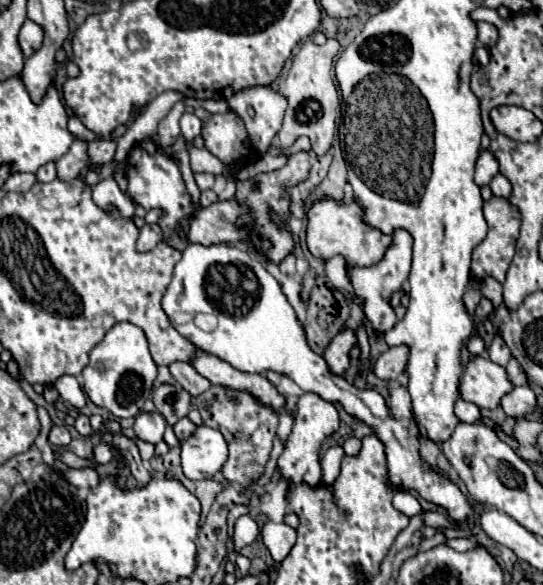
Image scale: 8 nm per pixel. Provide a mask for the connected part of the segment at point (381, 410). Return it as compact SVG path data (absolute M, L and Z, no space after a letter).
M188 243L188 247L182 251L182 259L174 267L174 277L162 299L162 309L170 319L174 319L174 313L178 311L188 315L218 315L220 323L212 333L198 329L194 323L174 323L174 327L198 349L228 361L238 371L264 373L270 369L290 377L304 391L318 393L322 399L332 403L342 403L350 415L368 423L382 439L386 447L390 481L394 487L418 491L426 501L448 509L448 515L456 521L470 519L472 507L464 493L438 471L424 471L418 453L418 439L410 437L406 431L408 421L394 419L382 395L374 389L356 389L346 379L332 375L328 371L326 361L308 347L304 327L296 319L296 313L288 303L286 295L282 293L280 283L264 269L258 259L252 259L248 251L238 249L230 243L214 243L208 247Z

